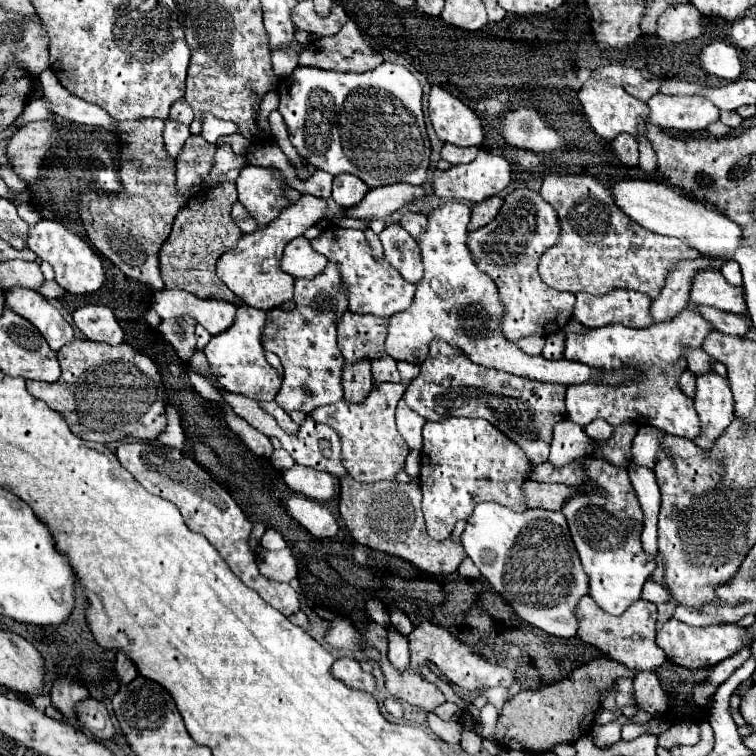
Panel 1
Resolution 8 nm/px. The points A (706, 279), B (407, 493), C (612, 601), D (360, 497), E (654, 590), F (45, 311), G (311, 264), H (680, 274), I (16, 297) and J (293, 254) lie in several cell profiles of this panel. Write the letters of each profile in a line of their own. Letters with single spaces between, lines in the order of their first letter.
A
B D
C
E
F I
G J
H

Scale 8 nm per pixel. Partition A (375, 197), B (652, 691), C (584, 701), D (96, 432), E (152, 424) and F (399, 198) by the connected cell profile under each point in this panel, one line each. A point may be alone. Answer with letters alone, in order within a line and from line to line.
A F
B
C
D E

